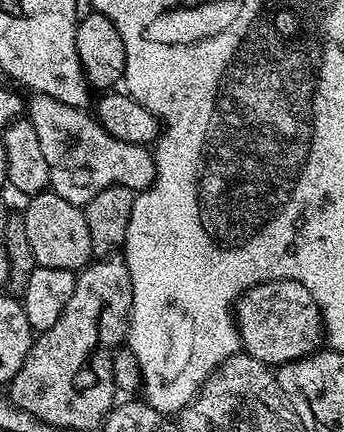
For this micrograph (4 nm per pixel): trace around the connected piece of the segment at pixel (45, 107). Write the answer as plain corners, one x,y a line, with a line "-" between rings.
35,93
28,102
28,120
32,128
36,128
36,136
40,136
40,148
44,152
44,160
48,160
50,169
49,189
53,193
64,196
64,200
74,198
74,194
86,194
88,201
94,190
100,193
109,186
126,186
135,192
147,190
154,182
154,155
145,146
133,146
131,142
116,140
101,126
97,117
88,116
85,109
74,109
52,96

